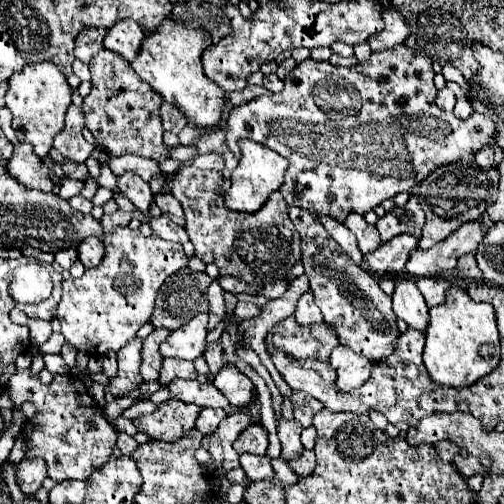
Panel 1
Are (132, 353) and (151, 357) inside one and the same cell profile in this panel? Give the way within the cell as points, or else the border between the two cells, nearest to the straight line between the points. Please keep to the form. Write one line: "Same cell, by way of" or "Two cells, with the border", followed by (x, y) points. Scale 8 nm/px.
Two cells, with the border (143, 341), (140, 375), (143, 377), (144, 383)

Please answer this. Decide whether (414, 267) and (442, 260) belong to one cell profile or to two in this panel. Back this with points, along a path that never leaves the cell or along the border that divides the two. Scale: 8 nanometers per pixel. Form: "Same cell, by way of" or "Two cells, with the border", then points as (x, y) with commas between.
Same cell, by way of (428, 260)

